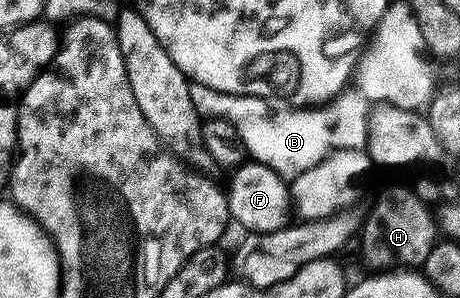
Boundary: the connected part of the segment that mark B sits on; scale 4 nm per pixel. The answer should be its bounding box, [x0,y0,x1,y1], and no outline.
[248,85,376,176]

